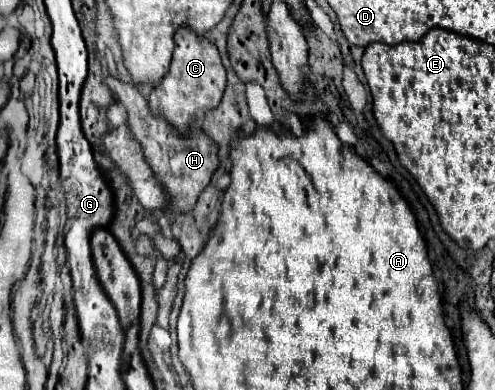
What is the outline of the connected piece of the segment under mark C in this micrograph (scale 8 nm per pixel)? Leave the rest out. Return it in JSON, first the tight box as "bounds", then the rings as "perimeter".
{"bounds":[148,25,226,133],"perimeter":[[[188,25],[178,27],[178,31],[174,33],[174,41],[176,49],[170,69],[164,79],[154,85],[148,101],[152,111],[164,115],[176,129],[180,129],[180,133],[186,133],[190,129],[190,121],[196,121],[200,113],[206,113],[220,103],[226,87],[226,71],[222,67],[216,45],[210,43],[206,37],[196,35]]]}

